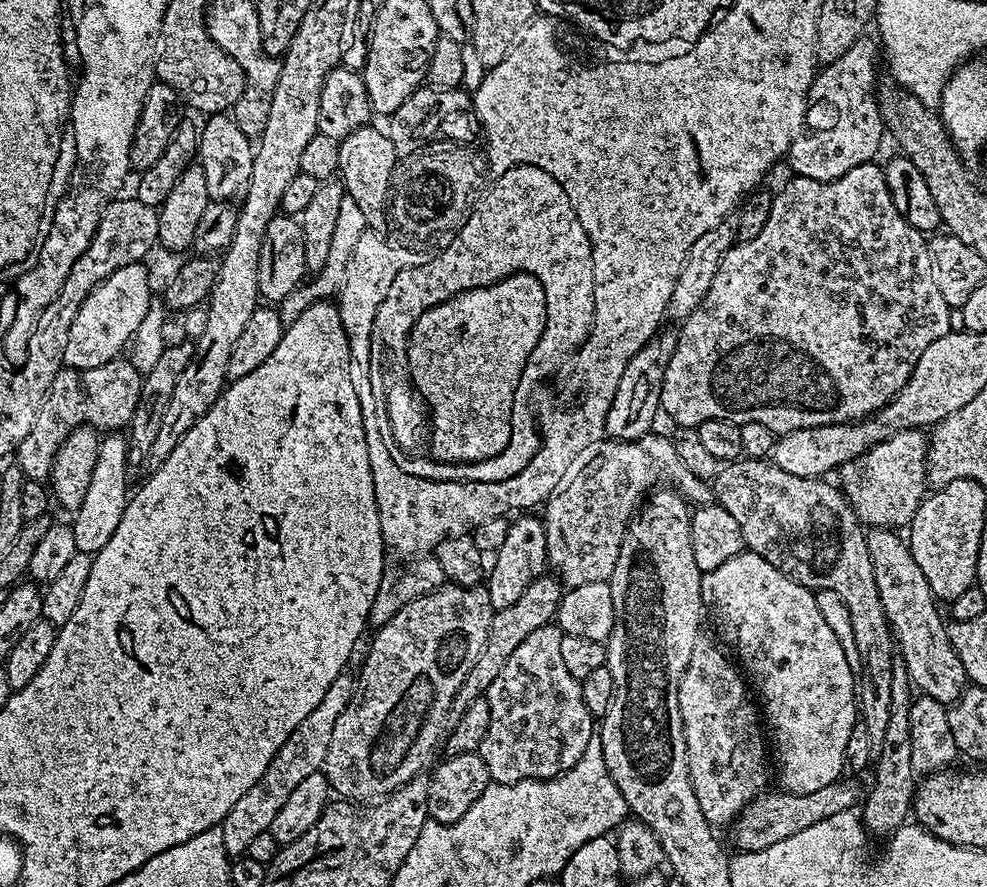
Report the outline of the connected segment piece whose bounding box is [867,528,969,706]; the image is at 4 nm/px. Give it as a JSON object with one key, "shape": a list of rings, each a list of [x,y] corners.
{"shape":[[[874,528],[867,533],[867,538],[878,598],[898,645],[899,659],[904,661],[908,671],[909,681],[923,695],[934,698],[939,704],[955,704],[969,679],[962,666],[962,658],[958,658],[948,637],[948,624],[936,609],[938,601],[930,590],[930,582],[926,582],[926,574],[922,574],[918,562],[914,562],[903,535],[890,528]]]}

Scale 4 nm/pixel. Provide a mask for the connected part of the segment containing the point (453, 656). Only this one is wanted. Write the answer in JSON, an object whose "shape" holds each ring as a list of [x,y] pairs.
{"shape":[[[445,582],[440,588],[402,605],[388,622],[375,629],[376,637],[360,668],[358,695],[349,708],[342,710],[338,722],[334,722],[334,734],[330,734],[330,746],[326,750],[322,771],[329,789],[337,797],[372,802],[390,796],[395,788],[421,775],[424,759],[436,743],[436,747],[441,743],[440,727],[445,727],[458,686],[466,682],[470,666],[474,666],[478,654],[482,654],[482,646],[486,646],[493,611],[487,587],[463,588]]]}

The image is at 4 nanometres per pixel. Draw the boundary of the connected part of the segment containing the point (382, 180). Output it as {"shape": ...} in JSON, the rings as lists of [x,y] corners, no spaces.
{"shape":[[[365,126],[354,130],[354,134],[340,141],[338,180],[344,183],[343,191],[346,195],[354,198],[358,210],[362,210],[362,218],[366,218],[368,228],[371,231],[383,233],[384,227],[390,221],[388,191],[398,157],[394,150],[394,142],[390,142],[387,131],[380,129],[379,132],[378,129],[372,127]]]}

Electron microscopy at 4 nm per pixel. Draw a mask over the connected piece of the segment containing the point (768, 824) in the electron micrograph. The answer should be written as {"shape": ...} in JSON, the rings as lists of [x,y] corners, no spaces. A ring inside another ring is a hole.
{"shape":[[[848,778],[835,780],[830,786],[822,786],[822,790],[813,790],[811,794],[794,794],[783,790],[765,791],[756,797],[731,825],[732,840],[741,852],[757,852],[766,850],[766,846],[774,846],[774,842],[782,842],[782,838],[791,838],[793,834],[822,822],[822,818],[831,818],[833,814],[842,814],[842,810],[853,810],[862,796],[862,788],[851,784]]]}

